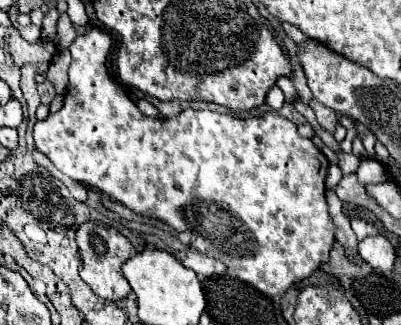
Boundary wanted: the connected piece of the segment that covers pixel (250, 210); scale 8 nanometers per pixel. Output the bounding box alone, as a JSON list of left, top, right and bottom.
[36,27,334,299]

